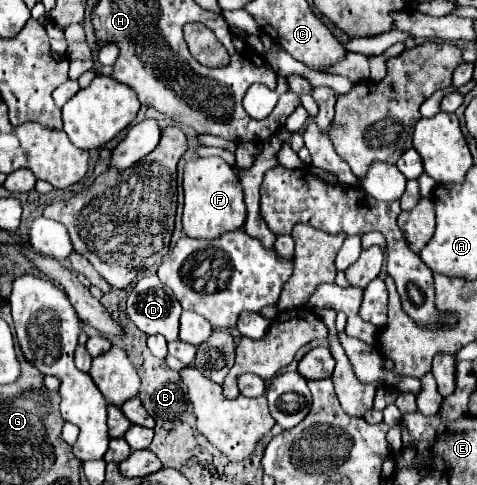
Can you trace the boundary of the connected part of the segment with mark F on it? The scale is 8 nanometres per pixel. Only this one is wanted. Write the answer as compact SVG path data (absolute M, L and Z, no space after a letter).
M196 158L184 168L184 234L190 238L214 240L224 232L240 230L246 220L244 194L234 168L222 158Z

